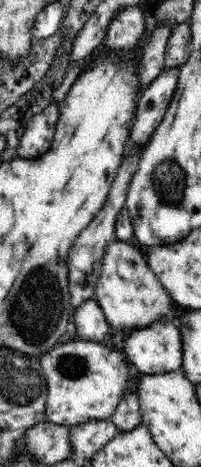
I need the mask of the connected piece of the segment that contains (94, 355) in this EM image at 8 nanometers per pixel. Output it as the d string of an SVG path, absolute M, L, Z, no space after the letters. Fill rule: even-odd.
M78 338L37 359L48 383L45 416L52 424L74 427L91 421L110 421L122 394L130 390L131 365L124 354L97 342Z

